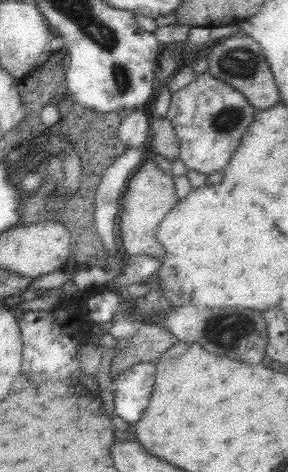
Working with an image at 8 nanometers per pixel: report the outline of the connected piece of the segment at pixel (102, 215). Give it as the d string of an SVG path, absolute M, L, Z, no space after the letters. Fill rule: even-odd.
M145 146L129 148L120 155L103 173L104 177L95 195L95 228L108 257L121 251L118 238L118 217L121 210L121 197L126 192L134 172L144 161Z

